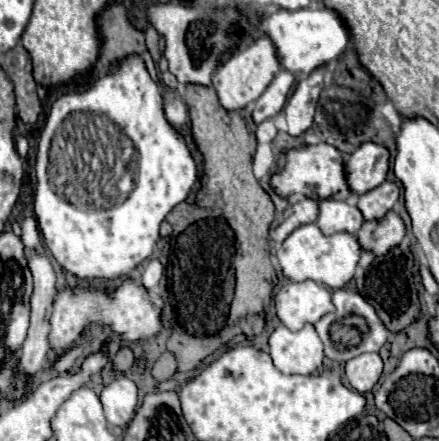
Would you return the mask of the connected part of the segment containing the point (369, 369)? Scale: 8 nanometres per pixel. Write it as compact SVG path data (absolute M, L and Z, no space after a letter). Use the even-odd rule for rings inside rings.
M360 354L346 362L346 380L358 392L370 392L382 376L382 358L372 354Z

